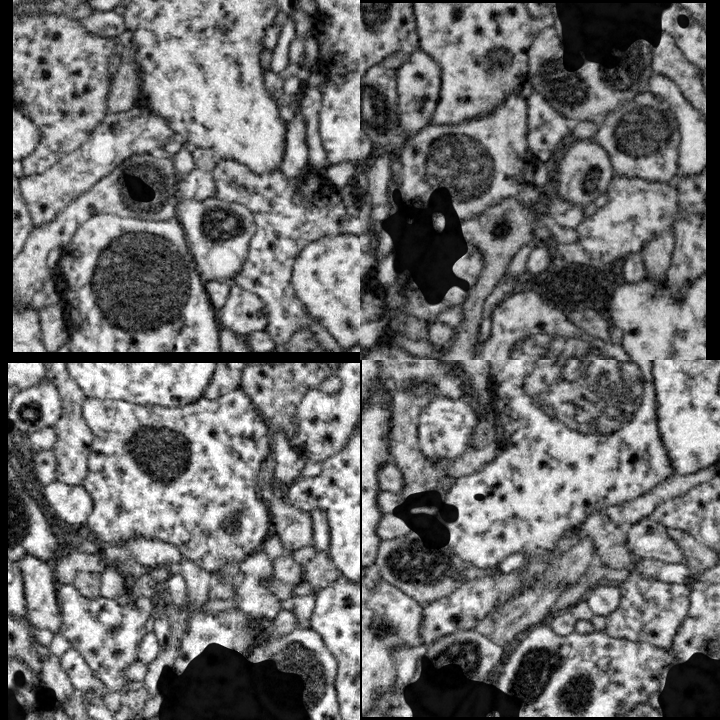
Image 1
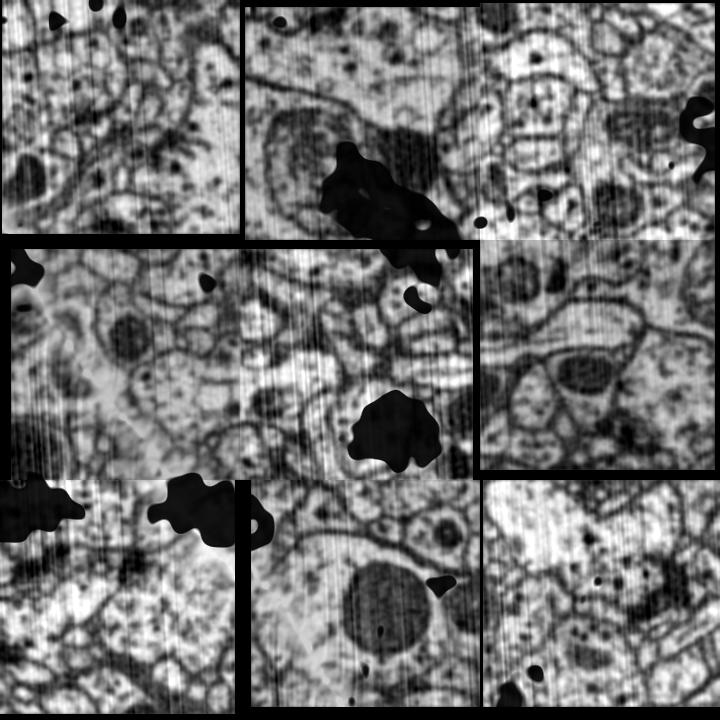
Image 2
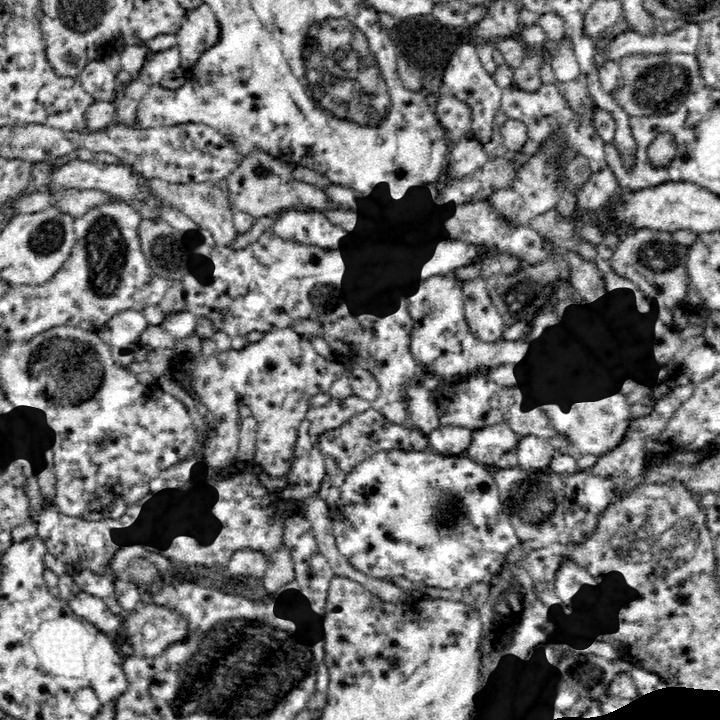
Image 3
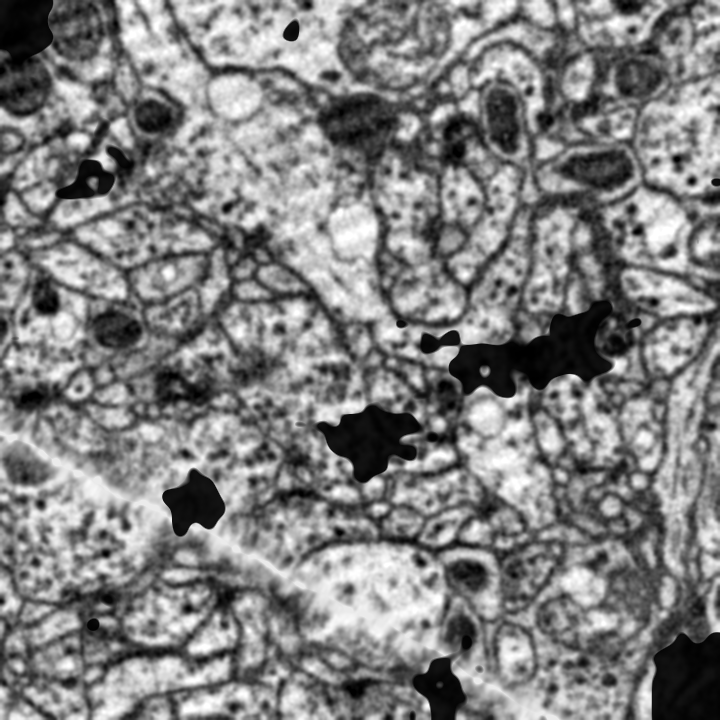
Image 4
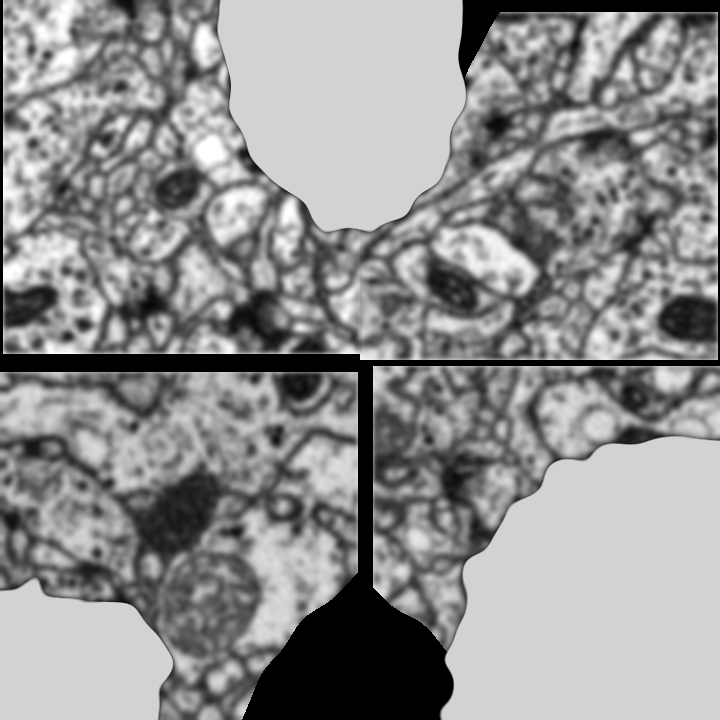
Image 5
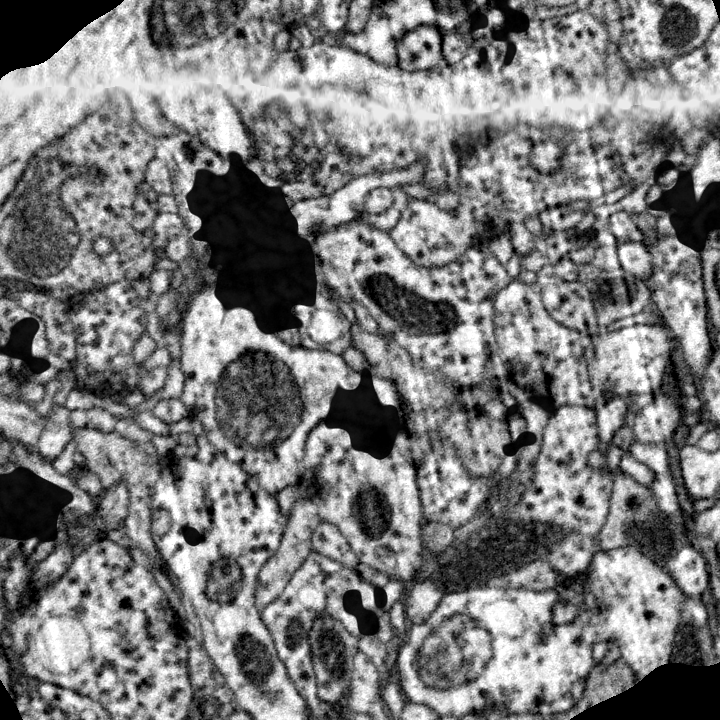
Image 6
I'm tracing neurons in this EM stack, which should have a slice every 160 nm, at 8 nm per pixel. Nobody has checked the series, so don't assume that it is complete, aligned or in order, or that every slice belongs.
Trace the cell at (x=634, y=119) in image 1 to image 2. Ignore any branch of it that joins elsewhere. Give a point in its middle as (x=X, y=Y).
(x=535, y=108)

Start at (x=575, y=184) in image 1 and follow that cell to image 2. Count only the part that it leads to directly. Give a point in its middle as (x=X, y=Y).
(x=536, y=156)

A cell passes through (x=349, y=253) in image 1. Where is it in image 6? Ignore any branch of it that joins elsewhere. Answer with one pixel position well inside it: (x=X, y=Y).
(x=321, y=324)

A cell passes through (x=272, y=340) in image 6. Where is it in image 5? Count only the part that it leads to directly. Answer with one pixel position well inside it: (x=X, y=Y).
(x=219, y=414)

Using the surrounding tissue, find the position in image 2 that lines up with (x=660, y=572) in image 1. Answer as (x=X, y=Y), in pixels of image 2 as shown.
(x=126, y=68)

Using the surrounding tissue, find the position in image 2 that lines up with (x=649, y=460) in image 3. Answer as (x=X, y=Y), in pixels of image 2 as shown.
(x=583, y=573)

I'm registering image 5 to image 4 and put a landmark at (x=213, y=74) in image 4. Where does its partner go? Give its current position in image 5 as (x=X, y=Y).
(x=301, y=448)

